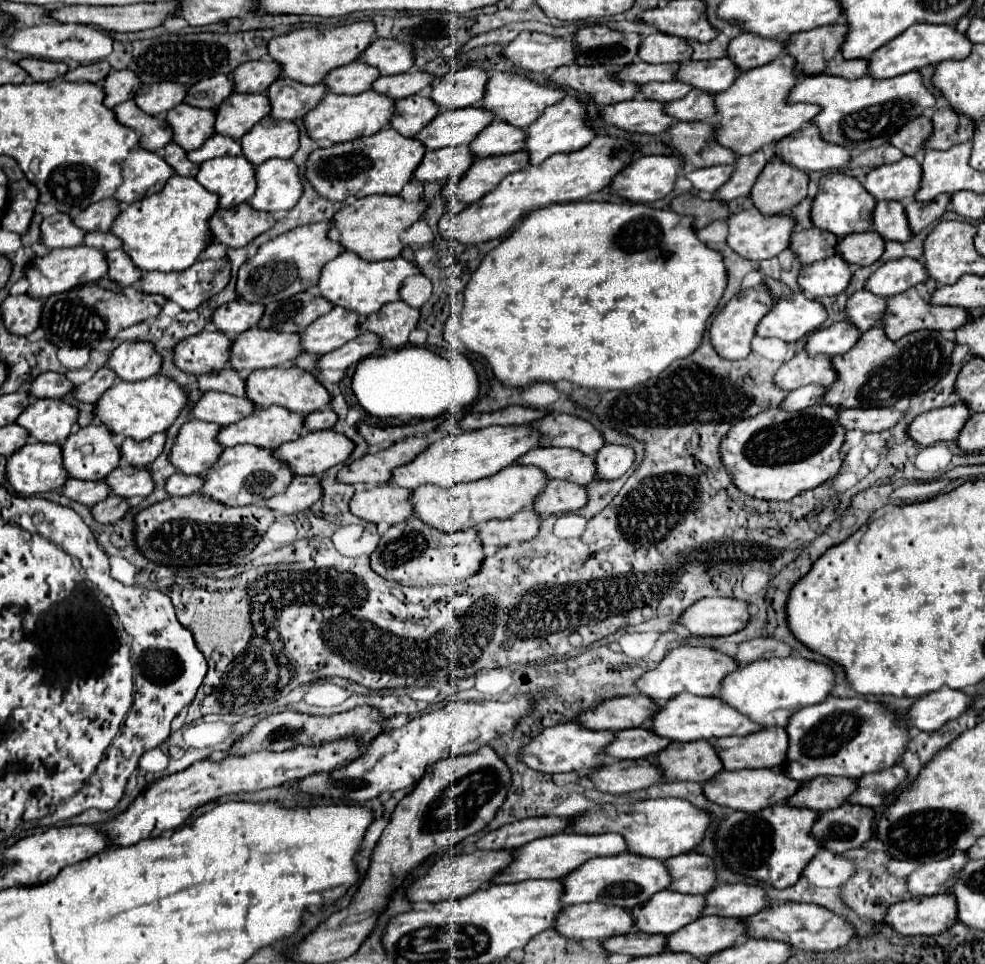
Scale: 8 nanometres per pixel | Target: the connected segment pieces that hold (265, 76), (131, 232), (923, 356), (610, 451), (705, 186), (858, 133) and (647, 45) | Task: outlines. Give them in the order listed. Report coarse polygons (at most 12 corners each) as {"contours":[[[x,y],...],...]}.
{"contours":[[[247,61],[233,71],[237,93],[265,93],[281,67]],[[171,175],[111,233],[143,273],[183,271],[209,245],[217,195]],[[881,327],[831,357],[831,407],[893,407],[931,389],[953,341]],[[605,445],[595,455],[599,481],[619,479],[635,453],[625,445]],[[733,165],[689,171],[697,191],[715,193],[727,183]],[[917,71],[811,75],[787,103],[819,105],[821,137],[855,157],[933,107]],[[647,35],[639,59],[685,63],[693,49],[685,39]]]}

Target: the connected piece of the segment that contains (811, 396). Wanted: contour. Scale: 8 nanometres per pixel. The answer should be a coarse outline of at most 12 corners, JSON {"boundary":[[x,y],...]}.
{"boundary":[[815,385],[791,391],[781,409],[801,411],[819,403],[823,387]]}

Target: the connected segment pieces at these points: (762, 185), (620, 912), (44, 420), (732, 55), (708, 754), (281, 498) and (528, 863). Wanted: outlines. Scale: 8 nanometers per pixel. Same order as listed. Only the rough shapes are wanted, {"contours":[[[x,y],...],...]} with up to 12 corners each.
{"contours":[[[769,161],[749,197],[763,215],[807,197],[807,173]],[[569,905],[555,929],[569,939],[609,939],[635,927],[629,909]],[[37,399],[15,421],[41,443],[61,443],[77,409]],[[741,33],[727,57],[749,71],[779,57],[781,39]],[[705,739],[673,741],[649,759],[667,781],[713,779],[723,769]],[[319,477],[293,479],[265,505],[277,515],[309,509],[321,497]],[[619,833],[551,835],[515,849],[495,883],[563,879],[627,849]]]}

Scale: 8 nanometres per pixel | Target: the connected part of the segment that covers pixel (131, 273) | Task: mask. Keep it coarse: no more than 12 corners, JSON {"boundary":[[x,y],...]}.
{"boundary":[[121,249],[105,253],[109,279],[121,287],[137,285],[141,271]]}

